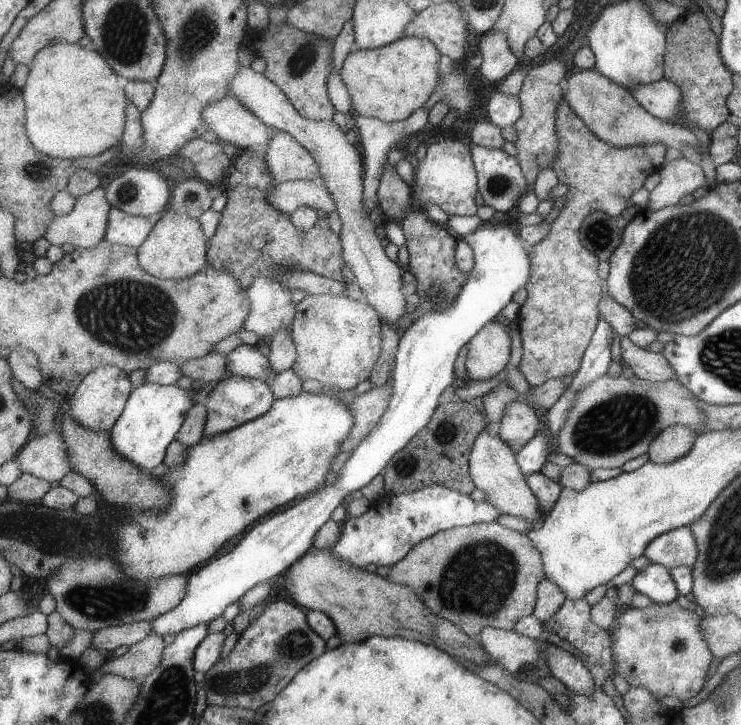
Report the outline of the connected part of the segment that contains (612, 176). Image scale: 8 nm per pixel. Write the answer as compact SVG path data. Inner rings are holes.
M566 100L559 106L556 132L559 132L559 152L551 168L560 179L559 182L568 186L568 191L564 194L565 204L560 209L559 216L550 225L548 234L540 242L530 246L532 274L525 286L527 298L520 307L517 320L523 346L518 370L522 372L530 387L576 373L591 344L592 336L595 335L595 328L599 323L599 302L605 287L604 281L598 276L599 257L584 248L580 239L580 230L587 216L595 210L609 212L613 217L622 215L631 196L644 186L646 178L663 167L668 147L666 144L656 143L652 146L616 148L607 141L600 140Z

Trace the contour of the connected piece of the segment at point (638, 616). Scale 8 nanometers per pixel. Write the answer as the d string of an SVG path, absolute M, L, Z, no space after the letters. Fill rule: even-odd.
M677 601L666 604L651 602L644 608L628 607L620 614L616 630L611 640L611 651L613 652L616 675L621 674L631 687L644 686L657 698L674 696L678 700L688 700L704 688L708 678L708 668L714 654L707 644L707 638L703 630L703 619L695 612L683 608Z

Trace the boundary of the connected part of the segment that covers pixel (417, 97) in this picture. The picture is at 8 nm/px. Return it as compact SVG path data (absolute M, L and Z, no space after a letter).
M402 37L395 43L375 49L360 49L352 51L346 57L342 65L340 76L343 76L344 84L352 93L355 101L356 113L363 117L374 117L384 122L400 122L407 119L413 112L424 106L434 90L437 90L438 78L438 54L436 45L424 37Z

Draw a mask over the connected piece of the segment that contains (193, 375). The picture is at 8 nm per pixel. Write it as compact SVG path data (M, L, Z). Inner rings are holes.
M212 352L203 359L187 360L180 365L180 370L184 376L189 376L194 381L206 382L211 386L229 374L226 370L226 356L217 352Z

